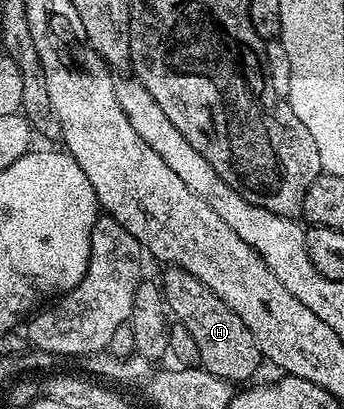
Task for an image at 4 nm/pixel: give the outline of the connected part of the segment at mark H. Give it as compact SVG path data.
M175 265L169 266L165 271L168 272L165 273L164 279L162 278L164 301L168 304L171 318L186 325L186 329L190 329L190 334L194 336L194 342L198 344L200 366L227 383L247 384L247 379L259 369L260 363L262 364L262 356L242 317L238 317L238 313L234 313L234 309L230 309L230 305L226 305L222 297L202 285L202 281L198 281L198 277L188 271L183 271Z

